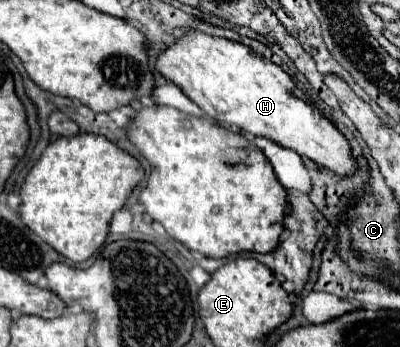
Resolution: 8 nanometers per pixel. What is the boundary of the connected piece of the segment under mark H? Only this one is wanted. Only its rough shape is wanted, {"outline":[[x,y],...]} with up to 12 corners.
{"outline":[[186,28],[154,66],[218,124],[332,170],[350,146],[280,66]]}

